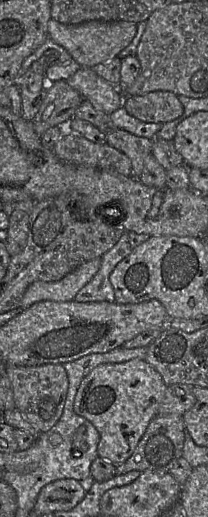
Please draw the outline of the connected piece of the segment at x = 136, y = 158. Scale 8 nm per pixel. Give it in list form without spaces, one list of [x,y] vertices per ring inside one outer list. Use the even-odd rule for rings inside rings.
[[[109,128],[104,132],[106,134],[106,143],[121,151],[130,159],[132,176],[139,178],[145,159],[152,154],[154,139],[138,137],[118,128]]]

